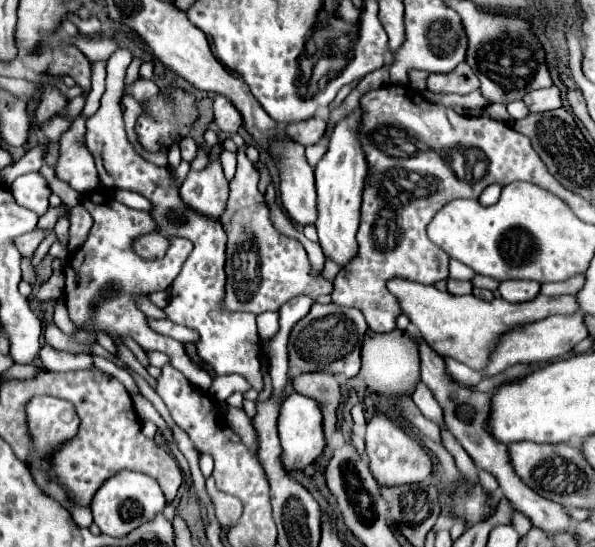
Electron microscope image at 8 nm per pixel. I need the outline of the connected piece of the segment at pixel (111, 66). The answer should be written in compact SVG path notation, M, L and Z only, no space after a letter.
M116 50L114 56L108 58L108 76L106 76L106 92L100 102L100 110L88 118L88 132L86 132L86 146L94 156L100 182L106 188L122 188L142 194L152 202L150 216L156 222L156 230L144 234L142 238L134 240L136 252L152 250L154 240L168 240L168 236L184 236L194 242L194 250L184 262L180 274L171 285L170 302L164 308L166 318L176 324L182 324L190 330L198 332L198 340L194 342L196 352L202 360L212 364L218 376L222 374L242 374L248 378L252 388L262 390L262 376L260 376L260 336L256 332L256 316L248 312L228 312L220 308L220 300L224 296L224 260L226 260L226 234L220 222L214 218L206 218L206 214L198 214L190 210L182 198L176 184L176 170L170 166L158 166L144 160L124 130L124 112L120 106L120 96L124 90L124 74L128 64L132 62L132 54L128 50Z

